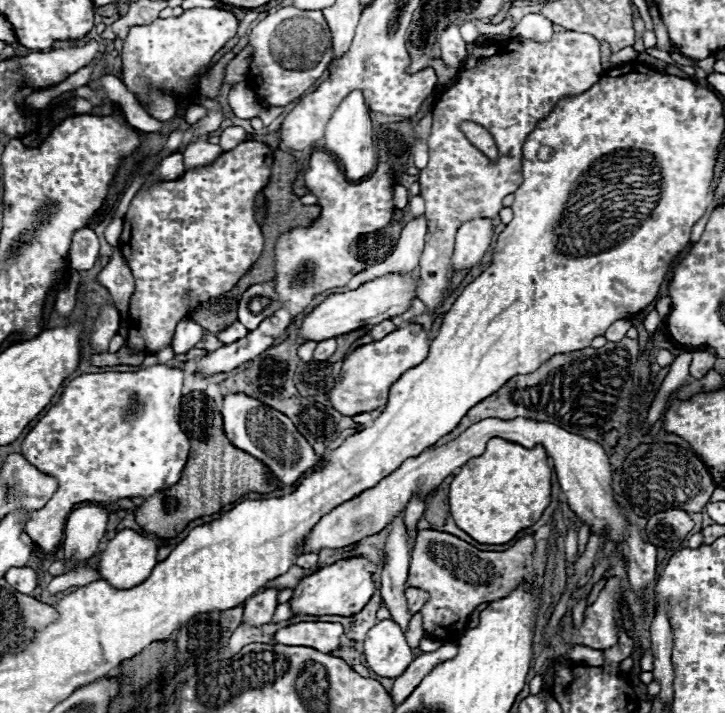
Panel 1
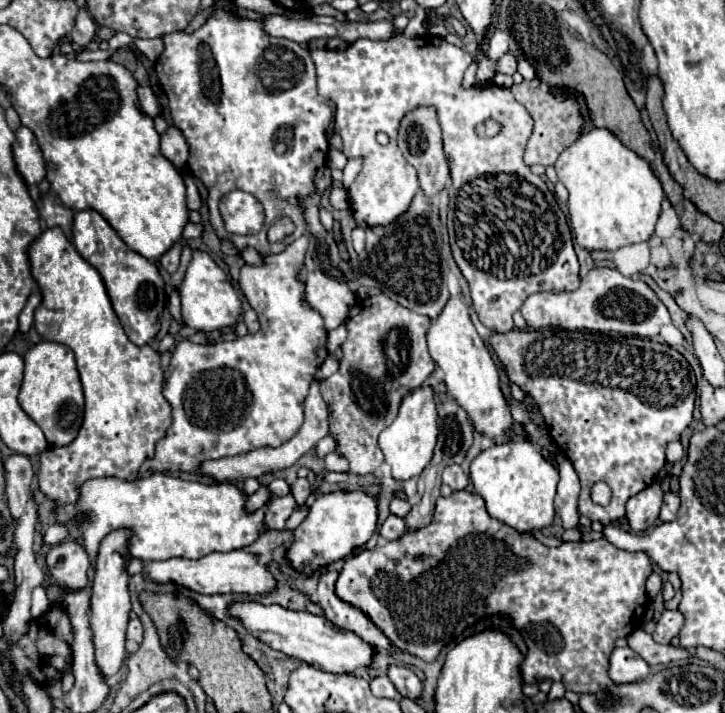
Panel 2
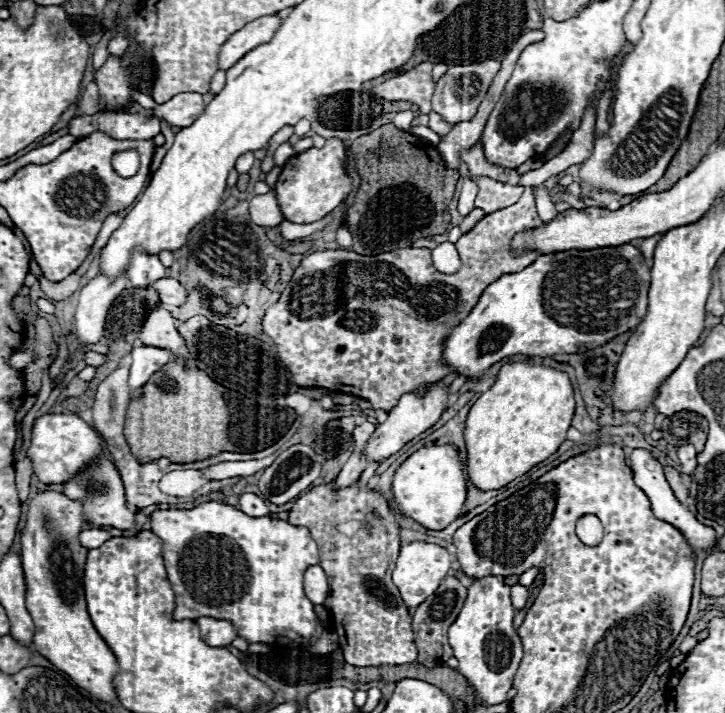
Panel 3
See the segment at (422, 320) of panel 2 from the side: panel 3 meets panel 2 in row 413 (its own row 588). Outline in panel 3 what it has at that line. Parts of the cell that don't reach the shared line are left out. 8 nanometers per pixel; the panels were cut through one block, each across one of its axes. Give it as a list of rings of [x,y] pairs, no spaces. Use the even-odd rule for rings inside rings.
[[[354,482],[352,486],[334,490],[330,484],[322,484],[312,488],[308,494],[296,500],[290,510],[290,524],[306,526],[320,546],[320,566],[324,568],[330,584],[328,598],[324,600],[324,608],[328,608],[338,626],[342,626],[344,634],[344,660],[352,666],[400,666],[408,662],[416,662],[416,646],[412,634],[412,616],[404,606],[400,592],[392,582],[392,566],[396,562],[396,554],[400,548],[398,538],[390,540],[386,524],[396,524],[396,510],[384,498],[380,490],[368,488],[368,484]]]

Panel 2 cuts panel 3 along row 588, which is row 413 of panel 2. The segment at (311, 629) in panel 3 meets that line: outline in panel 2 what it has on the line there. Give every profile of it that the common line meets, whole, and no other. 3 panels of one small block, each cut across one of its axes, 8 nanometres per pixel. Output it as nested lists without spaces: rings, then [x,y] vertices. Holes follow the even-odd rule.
[[[310,232],[300,236],[282,254],[266,256],[264,266],[244,266],[240,270],[240,288],[252,310],[258,312],[260,331],[212,344],[194,344],[190,340],[182,340],[174,348],[164,382],[164,396],[172,406],[172,424],[166,436],[156,444],[154,458],[146,460],[140,467],[139,478],[148,470],[198,472],[198,466],[204,460],[236,456],[262,446],[280,446],[300,430],[308,386],[328,356],[324,320],[304,302],[304,282],[298,280],[308,242]]]

